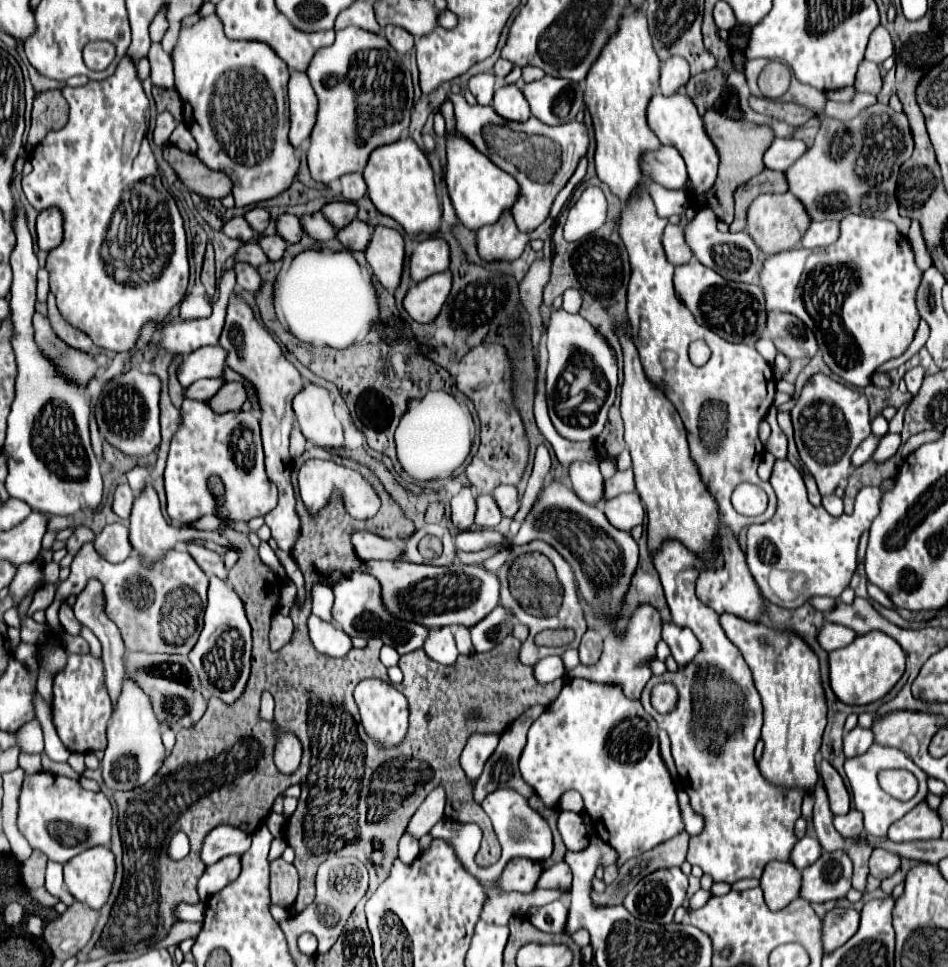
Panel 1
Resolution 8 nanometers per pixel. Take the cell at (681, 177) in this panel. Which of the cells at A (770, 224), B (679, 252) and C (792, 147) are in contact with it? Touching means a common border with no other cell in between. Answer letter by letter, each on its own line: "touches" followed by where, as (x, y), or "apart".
A: apart
B: apart
C: apart

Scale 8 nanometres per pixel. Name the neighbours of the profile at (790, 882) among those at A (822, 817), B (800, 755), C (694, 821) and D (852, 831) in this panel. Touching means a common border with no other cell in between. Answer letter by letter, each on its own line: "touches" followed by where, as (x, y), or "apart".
A: apart
B: apart
C: apart
D: apart

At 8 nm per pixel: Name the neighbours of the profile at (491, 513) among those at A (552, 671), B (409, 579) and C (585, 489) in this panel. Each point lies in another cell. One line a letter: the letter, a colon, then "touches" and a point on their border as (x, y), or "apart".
A: apart
B: apart
C: apart

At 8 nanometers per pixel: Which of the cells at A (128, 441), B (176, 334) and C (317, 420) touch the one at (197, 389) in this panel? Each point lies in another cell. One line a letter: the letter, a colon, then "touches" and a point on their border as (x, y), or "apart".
A: apart
B: apart
C: apart

